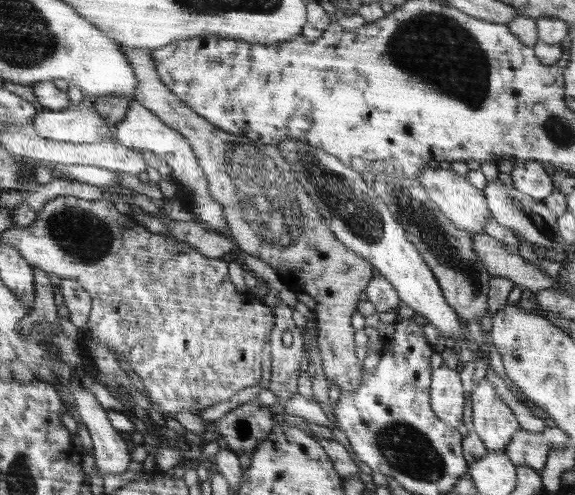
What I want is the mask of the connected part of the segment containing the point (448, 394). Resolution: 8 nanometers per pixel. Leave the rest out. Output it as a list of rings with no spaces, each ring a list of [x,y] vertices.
[[[444,365],[434,371],[431,383],[431,402],[435,413],[449,426],[462,425],[464,391],[458,373]]]

